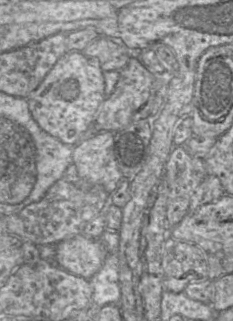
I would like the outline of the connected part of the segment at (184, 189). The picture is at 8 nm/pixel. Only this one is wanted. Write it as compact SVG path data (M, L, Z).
M183 146L172 149L163 175L169 187L166 205L169 231L189 213L191 197L206 176L205 159L192 157Z

